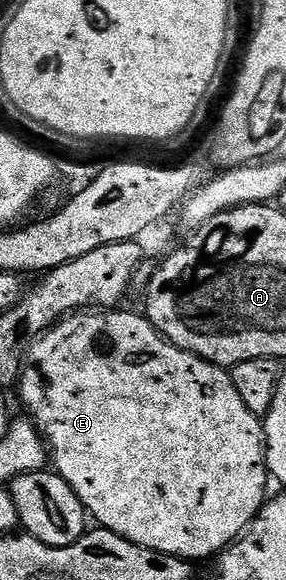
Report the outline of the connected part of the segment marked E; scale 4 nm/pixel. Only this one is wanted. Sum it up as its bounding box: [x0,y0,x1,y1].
[16,311,268,563]

